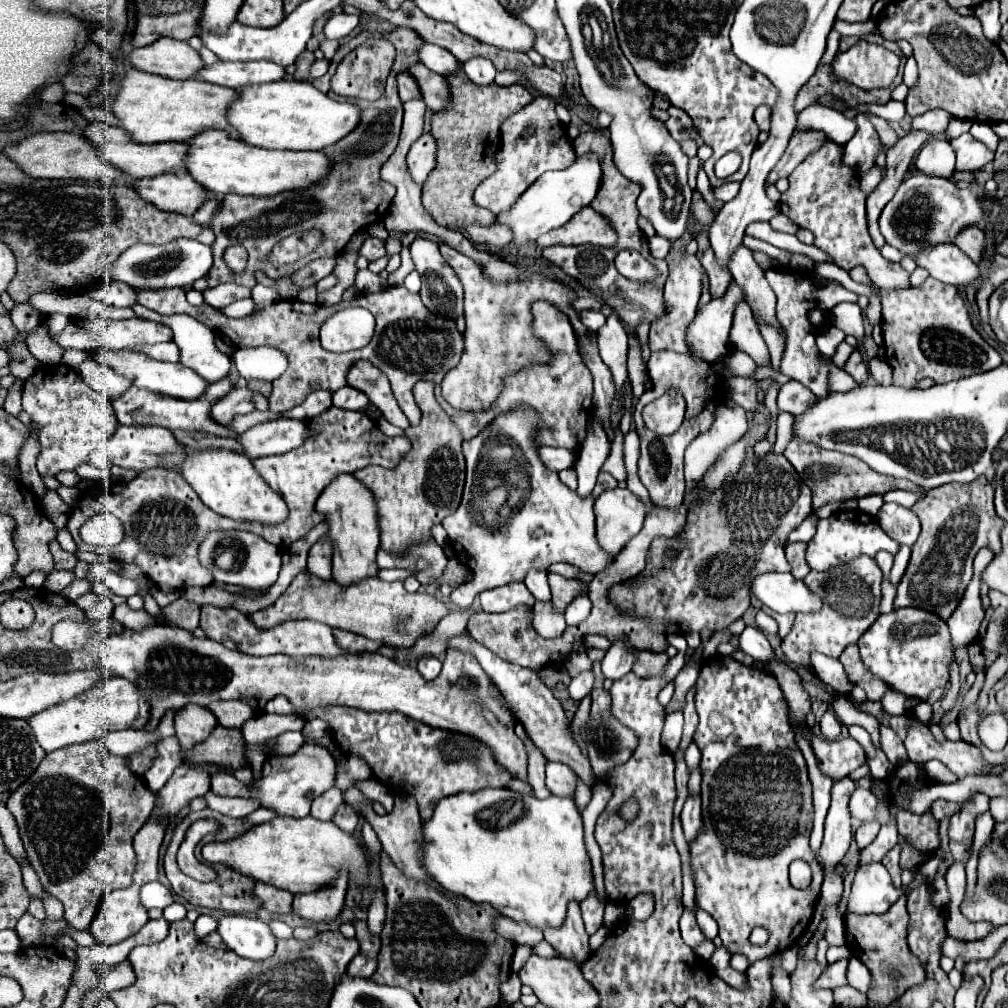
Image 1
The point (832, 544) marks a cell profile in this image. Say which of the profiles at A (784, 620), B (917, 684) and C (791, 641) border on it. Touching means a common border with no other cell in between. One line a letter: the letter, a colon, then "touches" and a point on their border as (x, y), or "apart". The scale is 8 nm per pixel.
A: apart
B: apart
C: touches (842, 563)

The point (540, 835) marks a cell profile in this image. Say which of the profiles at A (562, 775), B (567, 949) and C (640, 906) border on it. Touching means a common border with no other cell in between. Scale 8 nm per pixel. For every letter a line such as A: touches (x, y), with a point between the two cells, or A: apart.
A: touches (562, 797)
B: touches (565, 918)
C: apart

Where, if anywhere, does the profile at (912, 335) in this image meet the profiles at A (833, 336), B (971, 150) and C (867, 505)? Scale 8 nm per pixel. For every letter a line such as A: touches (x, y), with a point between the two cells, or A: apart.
A: apart
B: apart
C: apart

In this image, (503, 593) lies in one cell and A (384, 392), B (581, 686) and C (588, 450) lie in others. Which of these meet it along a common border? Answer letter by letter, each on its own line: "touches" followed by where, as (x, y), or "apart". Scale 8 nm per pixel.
A: apart
B: apart
C: apart

